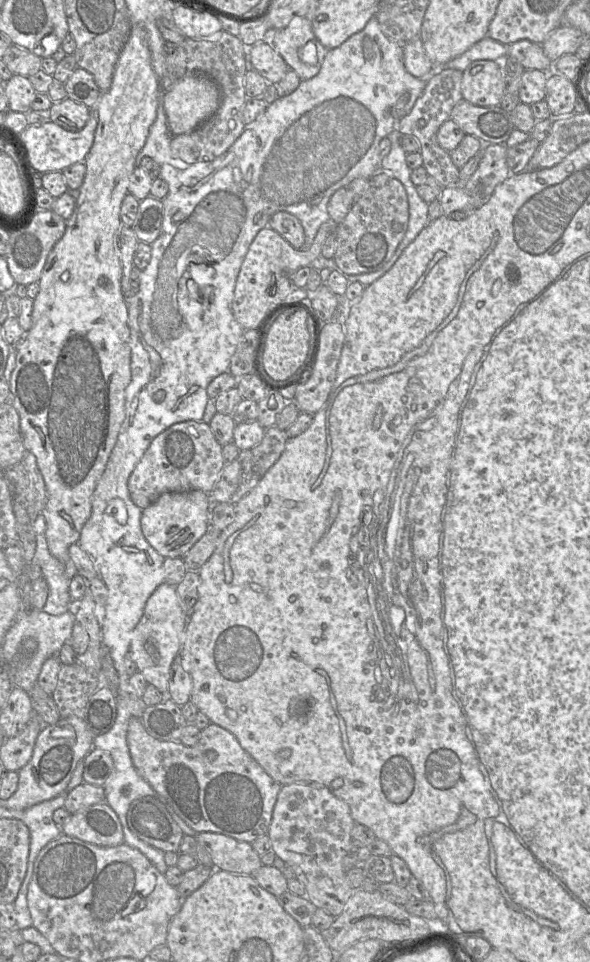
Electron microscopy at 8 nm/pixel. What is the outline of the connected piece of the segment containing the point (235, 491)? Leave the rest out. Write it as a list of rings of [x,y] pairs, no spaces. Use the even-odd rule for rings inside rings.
[[[275,425],[267,428],[262,441],[258,445],[240,451],[236,459],[225,464],[213,490],[209,493],[212,501],[214,503],[235,504],[242,499],[259,483],[265,473],[279,459],[288,440],[286,430],[281,430]]]

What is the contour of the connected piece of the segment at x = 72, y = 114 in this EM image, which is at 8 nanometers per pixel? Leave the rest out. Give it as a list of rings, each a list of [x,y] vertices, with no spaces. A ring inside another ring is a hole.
[[[70,98],[55,102],[49,109],[49,120],[65,130],[77,132],[84,128],[91,115],[91,108]]]

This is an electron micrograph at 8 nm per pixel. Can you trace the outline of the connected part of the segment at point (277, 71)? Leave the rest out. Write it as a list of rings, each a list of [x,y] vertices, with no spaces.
[[[269,38],[247,48],[249,67],[262,75],[268,83],[280,82],[289,71],[289,66],[274,49]]]

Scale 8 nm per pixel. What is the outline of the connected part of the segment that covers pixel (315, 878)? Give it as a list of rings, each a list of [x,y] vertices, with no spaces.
[[[296,782],[282,785],[267,833],[275,854],[293,869],[296,879],[305,886],[306,897],[309,901],[334,917],[343,912],[355,891],[346,878],[346,870],[343,866],[345,856],[353,848],[351,832],[355,823],[349,805],[329,788]]]

